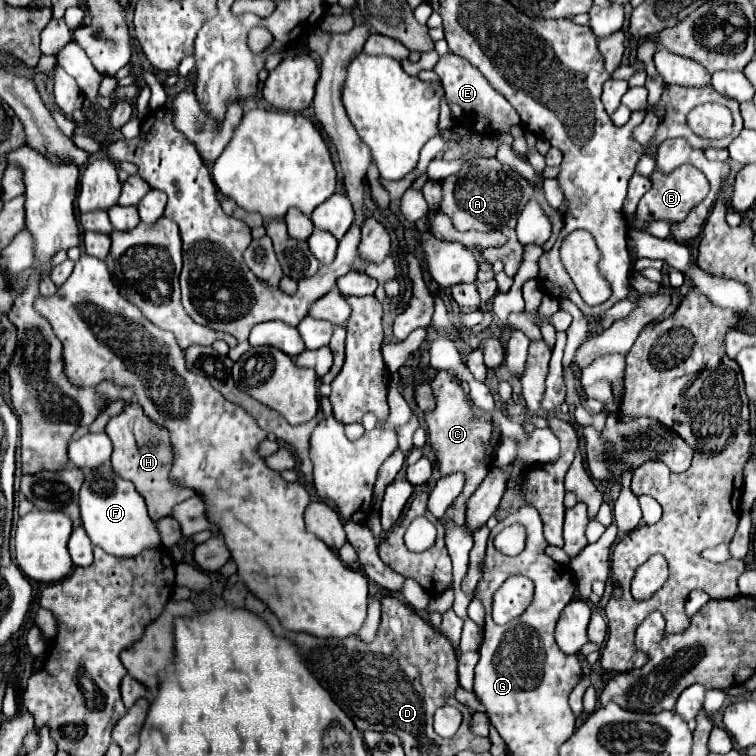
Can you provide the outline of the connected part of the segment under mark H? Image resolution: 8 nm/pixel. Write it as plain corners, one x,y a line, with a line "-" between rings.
131,403
125,407
123,413
115,415
109,423
105,433
109,435
109,439
113,441
113,455
111,455
111,463
113,463
113,471
123,477
133,481
135,489
139,491
139,495
145,499
147,509
149,509
149,517
163,519
171,513
171,509
189,499
195,497
193,489
187,487
179,487
173,485
169,481
169,469
171,469
171,459
173,459
173,451
171,451
171,443
169,443
169,433
151,423
145,413
141,411
139,403

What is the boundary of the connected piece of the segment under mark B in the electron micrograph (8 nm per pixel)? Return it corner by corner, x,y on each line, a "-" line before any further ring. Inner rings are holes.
681,165
679,169
675,169
669,175
663,175
659,171
655,171
651,175
653,187
647,195
641,197
639,207
637,207
637,217
645,219
645,221
653,221
653,219
665,219
665,221
683,221
689,211
701,203
705,199
705,195
709,193
709,181
707,177
693,165

